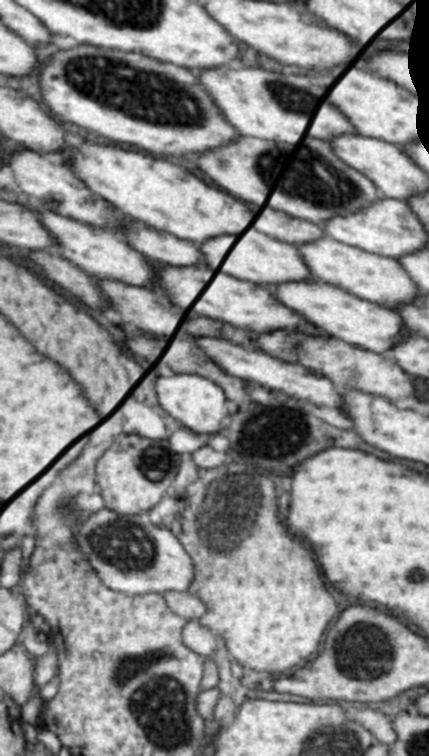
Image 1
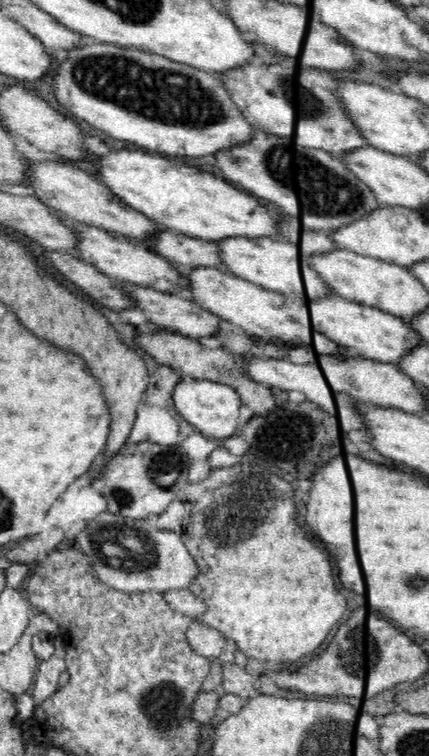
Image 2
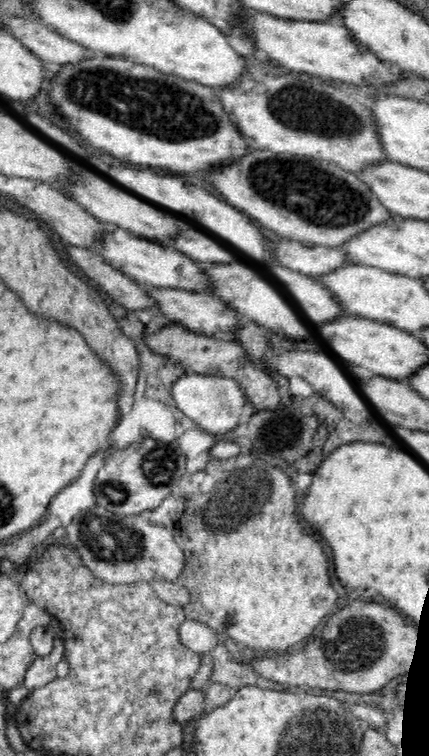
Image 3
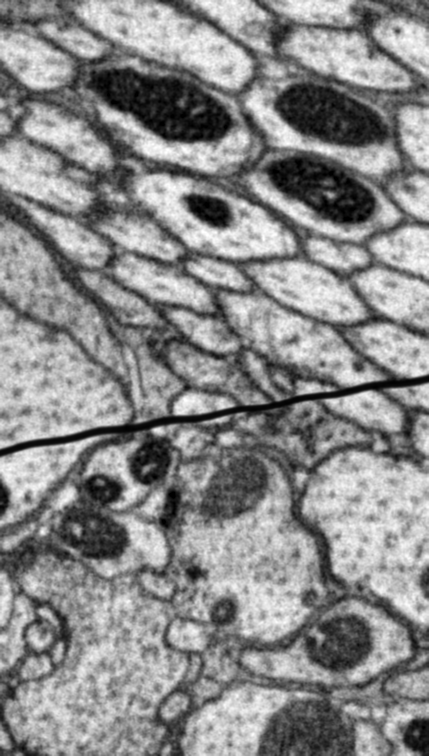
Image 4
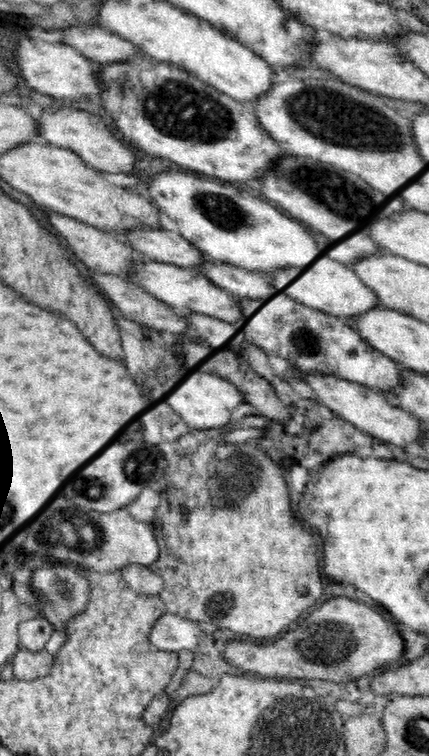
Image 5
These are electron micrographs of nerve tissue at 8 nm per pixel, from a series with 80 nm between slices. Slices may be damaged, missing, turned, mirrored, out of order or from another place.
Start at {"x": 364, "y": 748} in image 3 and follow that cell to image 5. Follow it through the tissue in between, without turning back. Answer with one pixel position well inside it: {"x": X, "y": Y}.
{"x": 364, "y": 736}

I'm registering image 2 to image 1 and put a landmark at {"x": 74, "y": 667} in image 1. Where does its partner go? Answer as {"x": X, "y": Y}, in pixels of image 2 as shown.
{"x": 83, "y": 671}

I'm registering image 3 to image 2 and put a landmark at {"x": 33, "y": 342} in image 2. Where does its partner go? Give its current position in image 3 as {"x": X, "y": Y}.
{"x": 37, "y": 334}

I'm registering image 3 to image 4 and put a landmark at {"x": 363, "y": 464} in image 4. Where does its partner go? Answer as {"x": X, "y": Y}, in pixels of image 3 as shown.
{"x": 374, "y": 461}

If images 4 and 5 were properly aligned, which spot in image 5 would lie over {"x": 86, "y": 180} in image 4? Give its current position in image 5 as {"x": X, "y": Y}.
{"x": 89, "y": 179}

